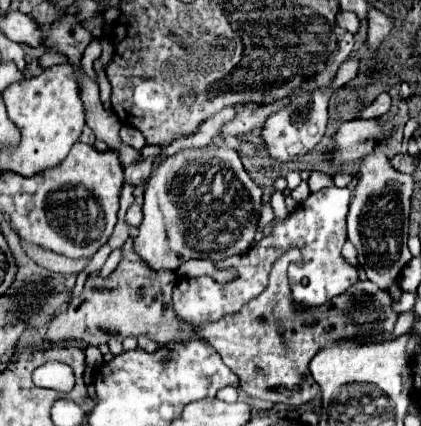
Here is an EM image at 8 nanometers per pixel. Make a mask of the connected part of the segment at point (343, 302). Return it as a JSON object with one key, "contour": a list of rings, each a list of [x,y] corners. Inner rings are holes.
{"contour":[[[300,248],[286,250],[272,264],[266,290],[256,300],[248,302],[248,306],[240,310],[240,316],[228,316],[202,326],[198,338],[204,338],[216,348],[224,364],[238,374],[244,392],[254,398],[296,408],[310,402],[320,392],[320,384],[312,378],[308,368],[318,350],[340,340],[362,344],[384,342],[382,334],[392,334],[398,314],[394,312],[394,300],[388,290],[382,290],[370,280],[358,280],[344,294],[338,294],[322,306],[298,304],[292,300],[286,274],[290,262],[302,264]]]}

